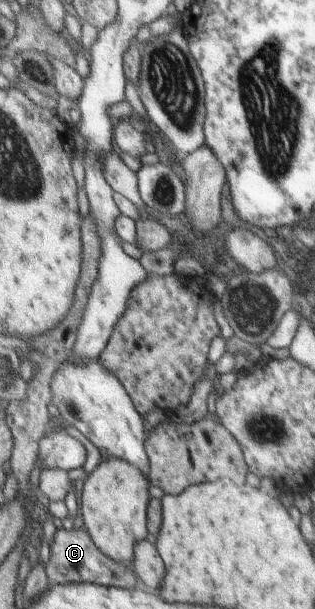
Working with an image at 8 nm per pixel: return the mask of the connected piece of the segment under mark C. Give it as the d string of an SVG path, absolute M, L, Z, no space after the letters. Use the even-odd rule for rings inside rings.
M60 528L53 534L53 540L49 545L50 557L45 565L45 572L49 579L49 585L70 582L88 582L101 586L114 586L132 589L138 580L133 569L111 560L102 553L94 543L89 533L84 528Z

